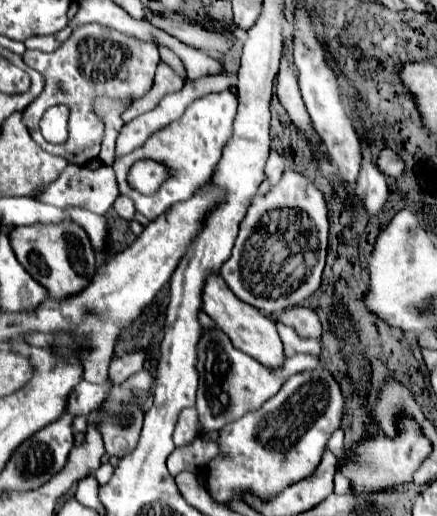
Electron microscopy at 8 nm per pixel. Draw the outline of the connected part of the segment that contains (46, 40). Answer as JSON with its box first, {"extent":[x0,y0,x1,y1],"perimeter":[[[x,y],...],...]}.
{"extent":[25,27,71,51],"perimeter":[[[65,27],[63,31],[49,35],[49,37],[29,37],[25,41],[27,49],[37,49],[37,51],[55,51],[57,47],[61,47],[61,43],[71,35],[71,27]]]}

